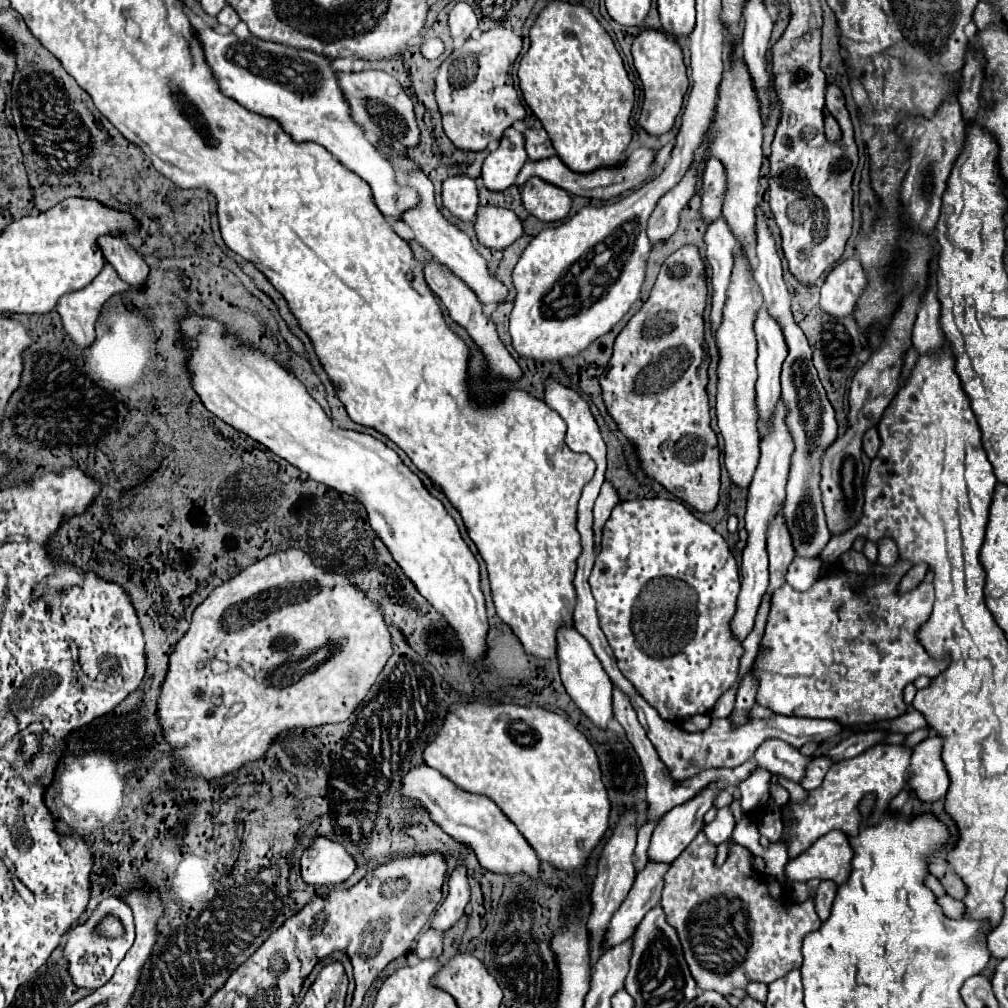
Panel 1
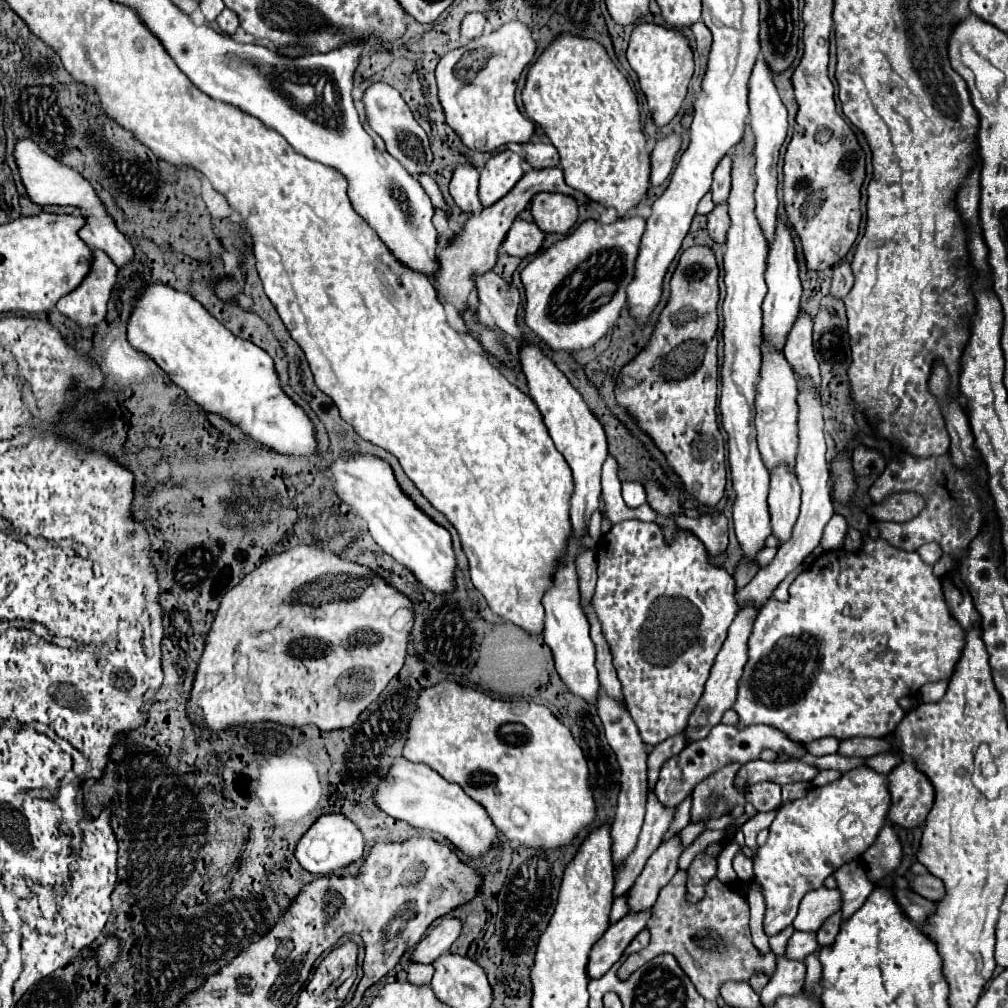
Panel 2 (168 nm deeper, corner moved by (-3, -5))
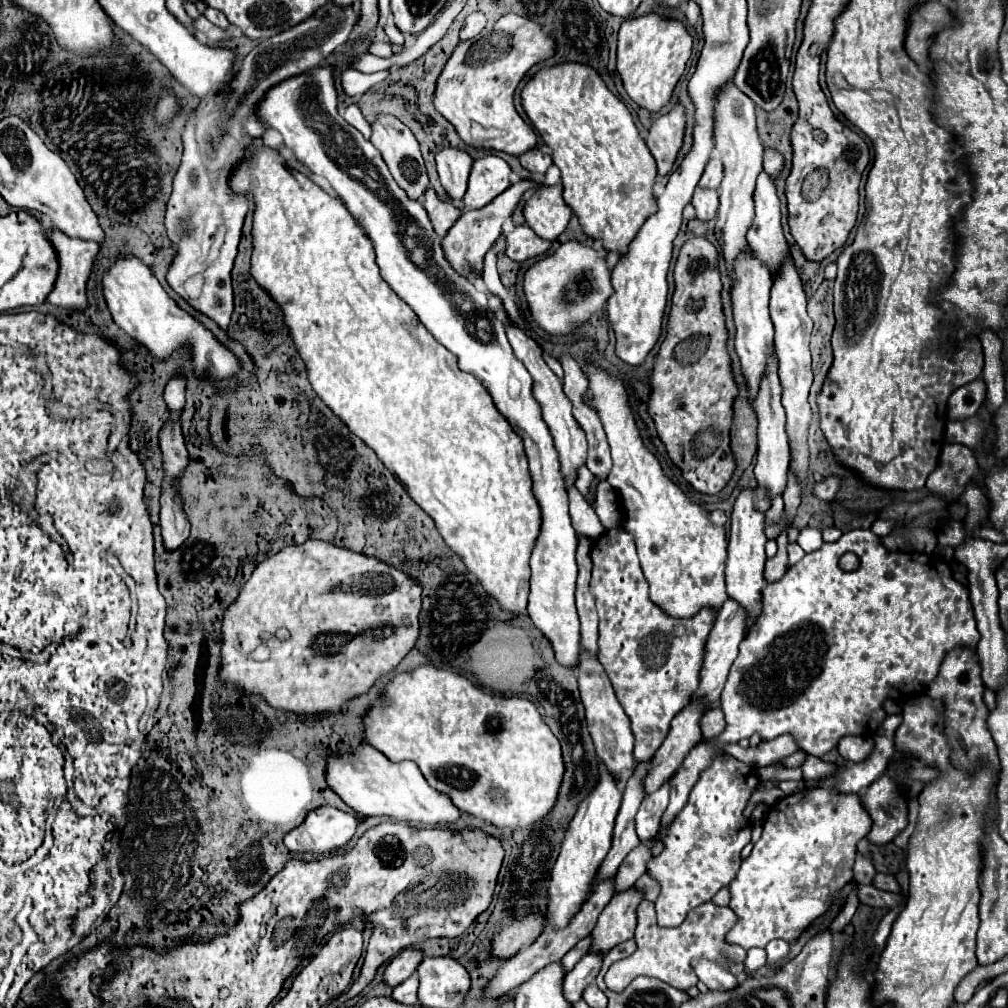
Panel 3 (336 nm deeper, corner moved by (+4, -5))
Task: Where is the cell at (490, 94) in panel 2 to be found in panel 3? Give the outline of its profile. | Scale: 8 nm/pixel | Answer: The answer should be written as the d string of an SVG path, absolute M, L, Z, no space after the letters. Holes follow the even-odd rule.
M503 15L491 31L485 29L475 39L455 47L439 77L433 103L467 145L521 155L535 147L537 135L515 111L515 89L533 65L555 53L557 41L541 25L519 15Z

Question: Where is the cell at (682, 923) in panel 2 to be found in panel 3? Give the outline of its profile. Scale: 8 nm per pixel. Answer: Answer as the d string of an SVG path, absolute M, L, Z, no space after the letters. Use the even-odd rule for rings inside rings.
M641 901L637 907L637 929L635 929L635 943L637 951L617 961L605 975L605 983L611 991L623 991L635 977L647 975L665 981L667 985L673 985L677 989L687 989L691 985L697 985L697 975L693 971L693 965L689 965L693 959L709 959L717 961L719 965L727 967L729 961L743 963L745 961L745 949L739 945L725 943L727 931L735 925L737 917L727 907L717 907L711 901L705 905L699 905L689 913L689 917L679 927L659 927L655 921L655 905L649 901Z

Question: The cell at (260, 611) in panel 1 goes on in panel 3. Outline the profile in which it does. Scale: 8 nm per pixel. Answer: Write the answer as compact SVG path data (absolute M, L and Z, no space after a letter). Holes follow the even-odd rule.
M309 539L307 543L299 547L285 547L277 555L267 557L257 565L251 579L241 589L237 601L227 609L223 619L223 645L221 645L221 659L223 667L219 671L219 679L227 681L227 685L241 687L243 693L257 693L267 699L271 707L287 709L295 713L333 713L337 711L345 701L365 693L381 675L393 671L399 661L413 649L419 637L419 613L421 613L421 585L417 585L415 579L401 573L399 569L393 569L391 565L385 565L383 561L377 561L377 557L369 557L363 553L353 553L349 549L337 547L327 541Z

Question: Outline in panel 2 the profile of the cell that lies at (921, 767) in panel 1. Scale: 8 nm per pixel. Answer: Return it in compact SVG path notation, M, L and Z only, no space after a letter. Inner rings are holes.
M904 759L888 775L892 807L888 813L890 823L902 827L922 825L934 805L934 787L914 761Z

